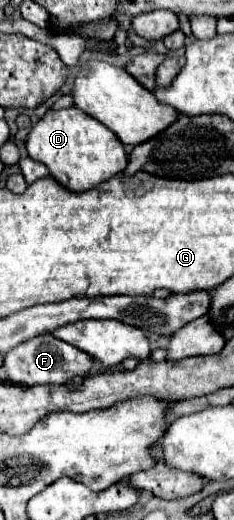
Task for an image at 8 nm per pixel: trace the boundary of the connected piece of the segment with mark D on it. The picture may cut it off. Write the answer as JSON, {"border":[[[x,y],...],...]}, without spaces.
{"border":[[[76,107],[48,111],[28,133],[26,139],[28,155],[48,167],[50,175],[70,191],[88,191],[98,183],[124,171],[128,157],[118,141],[118,137],[104,127],[100,121],[92,119]]]}

